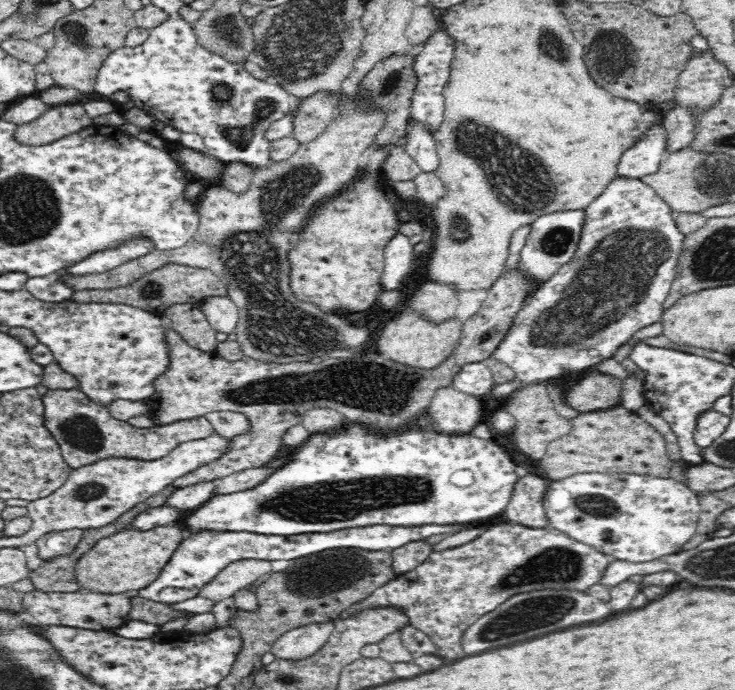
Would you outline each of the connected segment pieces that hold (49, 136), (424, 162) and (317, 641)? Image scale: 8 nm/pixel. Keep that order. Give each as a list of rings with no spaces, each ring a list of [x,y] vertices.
[[[82,105],[50,107],[32,122],[16,125],[14,138],[22,145],[42,146],[94,124]]]
[[[420,123],[407,124],[405,151],[423,172],[435,172],[440,166],[433,134]]]
[[[328,621],[293,628],[273,643],[271,652],[276,659],[308,658],[328,643],[334,627],[334,621]]]

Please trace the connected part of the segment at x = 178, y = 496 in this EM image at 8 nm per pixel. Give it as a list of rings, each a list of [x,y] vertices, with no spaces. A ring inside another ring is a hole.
[[[210,481],[175,489],[166,499],[165,505],[175,508],[181,514],[189,514],[215,495],[214,484],[214,481]]]

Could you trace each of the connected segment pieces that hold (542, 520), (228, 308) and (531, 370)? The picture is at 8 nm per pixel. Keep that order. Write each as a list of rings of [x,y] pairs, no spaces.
[[[529,474],[523,478],[520,477],[510,497],[510,504],[503,513],[509,523],[537,530],[550,529],[543,500],[548,485],[548,479],[543,479],[537,475]]]
[[[226,296],[224,298],[206,298],[198,304],[200,310],[206,315],[210,326],[216,332],[232,334],[239,322],[239,312],[236,304]]]
[[[619,175],[609,184],[608,188],[604,189],[604,192],[598,198],[595,198],[587,206],[586,210],[584,210],[584,224],[582,224],[582,230],[580,230],[580,240],[578,246],[576,246],[574,256],[564,266],[558,268],[556,274],[553,274],[546,282],[543,282],[531,298],[528,299],[528,302],[522,306],[508,334],[493,352],[494,358],[497,358],[500,362],[507,364],[514,370],[515,377],[508,382],[502,383],[499,387],[492,389],[484,401],[484,408],[490,408],[492,410],[492,408],[496,407],[496,400],[502,400],[502,398],[508,397],[516,389],[521,389],[522,387],[536,383],[546,384],[550,380],[566,374],[566,372],[590,370],[594,364],[598,364],[598,362],[602,362],[607,358],[612,358],[616,354],[616,350],[620,346],[630,342],[638,330],[656,322],[661,322],[663,312],[666,310],[666,308],[663,308],[663,305],[666,302],[666,298],[668,298],[668,293],[671,292],[671,286],[675,281],[679,266],[679,258],[685,247],[683,243],[685,234],[681,233],[673,214],[674,212],[670,208],[670,205],[663,198],[660,198],[656,194],[656,191],[651,186],[648,186],[641,178],[626,178],[625,176]]]

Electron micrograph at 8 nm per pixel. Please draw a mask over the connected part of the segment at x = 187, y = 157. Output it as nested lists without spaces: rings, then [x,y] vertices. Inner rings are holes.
[[[169,144],[176,162],[188,172],[196,174],[196,178],[205,180],[218,180],[226,165],[216,158],[205,155],[203,152],[194,151],[193,149],[183,147],[179,144]]]

